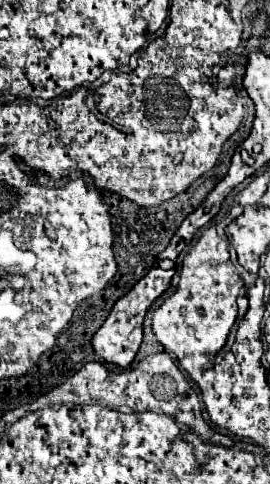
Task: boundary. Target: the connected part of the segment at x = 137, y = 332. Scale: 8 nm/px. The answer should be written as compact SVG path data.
M142 277L124 297L120 297L114 303L114 307L112 307L110 315L106 317L104 325L92 337L92 349L100 359L104 359L106 363L118 365L118 367L128 367L134 361L136 351L138 351L140 341L142 341L144 315L146 315L148 307L152 305L152 301L168 289L170 279L172 277Z

